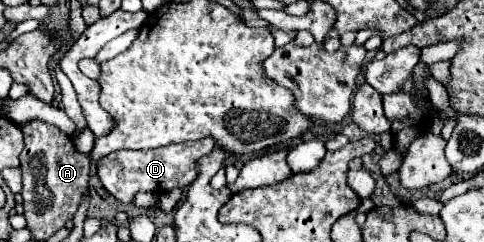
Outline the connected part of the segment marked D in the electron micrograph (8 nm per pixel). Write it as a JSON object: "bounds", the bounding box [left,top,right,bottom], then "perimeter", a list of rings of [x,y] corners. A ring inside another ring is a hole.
{"bounds":[98,137,214,203],"perimeter":[[[206,137],[194,143],[178,143],[158,149],[142,149],[142,151],[114,151],[98,161],[98,177],[104,185],[104,189],[114,195],[120,203],[132,203],[134,195],[140,191],[154,191],[154,193],[166,193],[174,187],[186,189],[190,183],[198,179],[198,157],[204,157],[214,149],[214,139]]]}

